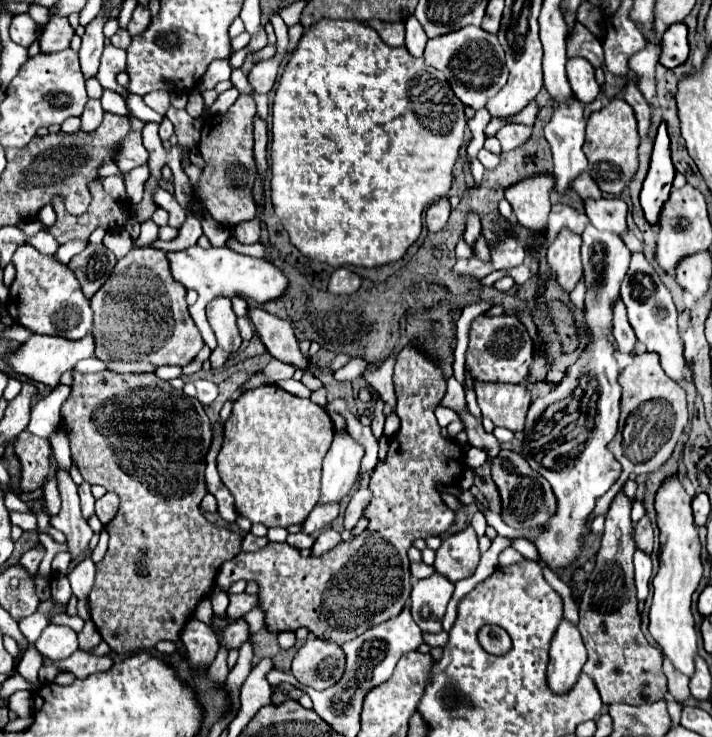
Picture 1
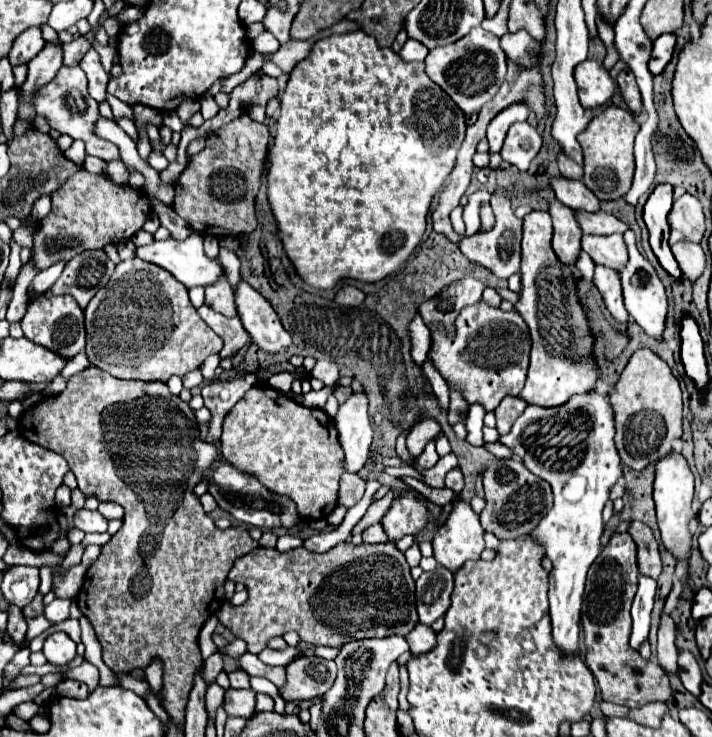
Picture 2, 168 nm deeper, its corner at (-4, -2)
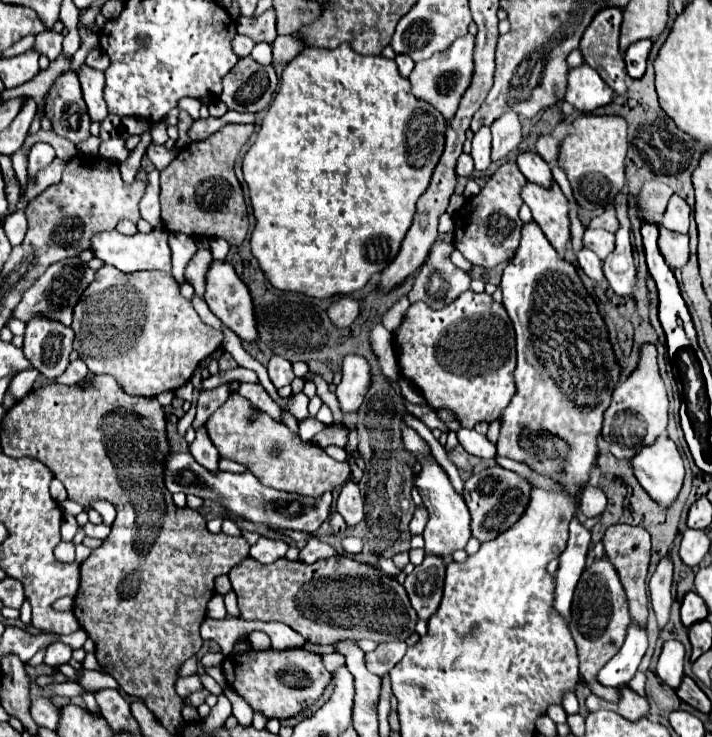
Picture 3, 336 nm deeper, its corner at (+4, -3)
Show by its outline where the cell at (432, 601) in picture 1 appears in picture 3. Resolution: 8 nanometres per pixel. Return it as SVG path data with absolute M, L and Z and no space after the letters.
M426 554L424 562L406 576L404 588L420 620L428 620L438 610L444 588L444 572L444 558L436 558L436 554Z

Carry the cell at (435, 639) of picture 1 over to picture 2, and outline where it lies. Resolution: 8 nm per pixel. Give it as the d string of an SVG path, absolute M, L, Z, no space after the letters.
M416 625L416 629L412 629L412 633L408 633L408 643L410 643L410 651L420 655L426 653L428 649L434 649L436 643L436 631L432 627L426 625Z

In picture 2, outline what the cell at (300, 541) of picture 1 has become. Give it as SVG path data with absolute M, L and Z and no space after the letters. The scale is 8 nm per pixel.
M282 535L280 539L278 539L278 545L276 545L276 549L278 551L288 551L288 549L296 549L296 547L302 547L302 539L300 537L294 537L294 535Z

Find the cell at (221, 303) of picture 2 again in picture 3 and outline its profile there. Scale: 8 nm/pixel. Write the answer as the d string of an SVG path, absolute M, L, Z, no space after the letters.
M198 248L196 254L190 258L186 272L184 272L186 282L190 282L194 286L194 292L202 298L204 298L204 280L206 280L206 272L208 272L210 262L212 262L212 254L204 248Z

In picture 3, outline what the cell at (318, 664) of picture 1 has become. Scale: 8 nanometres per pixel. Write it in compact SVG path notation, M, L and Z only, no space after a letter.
M304 648L292 650L248 650L248 654L230 654L222 662L226 682L240 694L254 712L262 712L268 720L286 720L300 714L306 706L314 704L324 688L330 684L332 674L324 668L322 656Z

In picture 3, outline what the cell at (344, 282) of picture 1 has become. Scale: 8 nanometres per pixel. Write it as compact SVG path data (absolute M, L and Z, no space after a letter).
M344 296L340 298L338 302L334 302L330 308L328 308L328 318L332 320L332 324L336 328L346 328L350 326L358 316L358 302Z

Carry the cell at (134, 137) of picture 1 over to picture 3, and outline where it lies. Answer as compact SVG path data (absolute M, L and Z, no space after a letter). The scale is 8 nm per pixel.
M66 72L56 78L54 86L46 94L46 116L52 122L52 130L72 144L78 144L90 136L90 118L84 106L80 80L74 72Z

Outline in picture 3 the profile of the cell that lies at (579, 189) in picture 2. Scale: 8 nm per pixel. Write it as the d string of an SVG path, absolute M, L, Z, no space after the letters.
M520 152L516 158L516 164L520 172L526 176L526 180L540 184L540 186L550 186L552 172L548 164L536 152Z

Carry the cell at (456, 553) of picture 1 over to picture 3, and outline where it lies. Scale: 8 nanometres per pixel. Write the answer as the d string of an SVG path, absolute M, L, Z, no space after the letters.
M402 426L402 440L404 440L404 448L416 458L416 462L422 466L420 474L414 480L414 486L418 488L422 502L428 510L428 524L424 528L424 542L426 542L426 552L428 554L436 554L442 558L448 558L448 554L452 554L454 550L462 550L466 546L466 542L470 540L470 512L466 508L464 498L454 490L454 486L450 484L446 472L442 470L442 466L438 466L438 462L432 458L428 444L408 426Z

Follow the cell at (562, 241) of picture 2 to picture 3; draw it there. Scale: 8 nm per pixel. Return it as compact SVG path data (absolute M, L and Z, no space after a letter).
M526 182L522 186L522 200L532 210L532 216L548 242L556 252L564 252L570 242L570 220L568 220L568 200L560 186L552 182L550 188Z

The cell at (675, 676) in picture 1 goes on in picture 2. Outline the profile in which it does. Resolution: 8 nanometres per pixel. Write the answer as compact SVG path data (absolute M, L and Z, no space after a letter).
M662 611L662 623L660 623L660 631L658 631L658 663L662 665L664 671L672 673L672 675L678 675L678 647L674 645L674 623L672 623L672 617L666 615Z

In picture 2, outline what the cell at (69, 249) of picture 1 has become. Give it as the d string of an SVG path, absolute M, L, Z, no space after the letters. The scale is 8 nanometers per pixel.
M58 261L56 265L50 265L48 269L42 269L42 271L34 277L32 285L28 287L28 293L30 293L30 295L42 295L42 293L46 293L46 291L56 283L56 279L62 275L64 267L66 267L66 261Z

